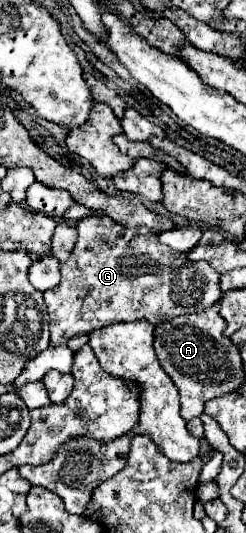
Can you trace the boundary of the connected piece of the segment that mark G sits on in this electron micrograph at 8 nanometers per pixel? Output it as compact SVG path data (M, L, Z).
M99 213L77 221L77 233L75 249L61 265L61 283L43 293L51 317L51 347L119 321L145 319L159 325L177 315L199 313L221 299L219 275L205 261L189 261L161 245L153 229L129 229Z

